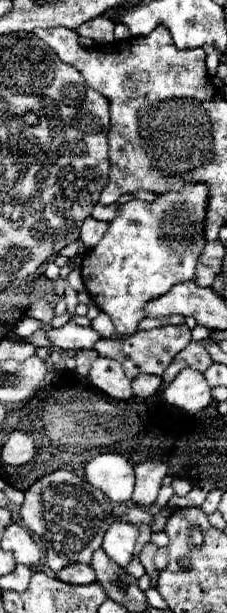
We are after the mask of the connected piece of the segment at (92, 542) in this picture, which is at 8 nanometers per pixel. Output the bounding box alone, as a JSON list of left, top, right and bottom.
[19,470,154,572]

